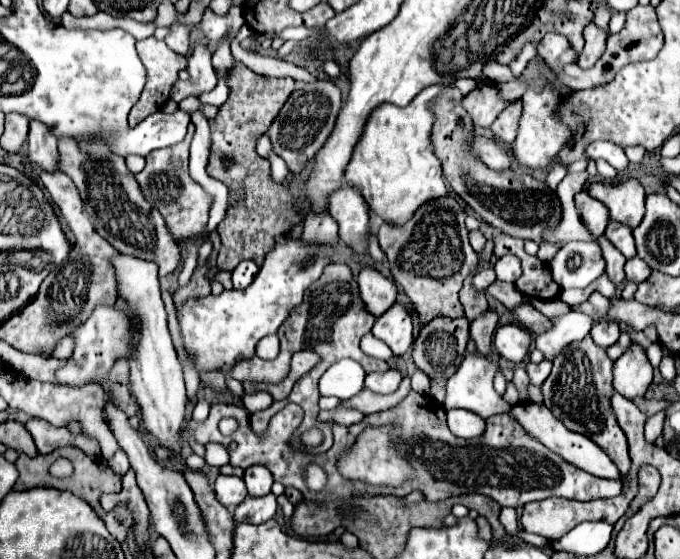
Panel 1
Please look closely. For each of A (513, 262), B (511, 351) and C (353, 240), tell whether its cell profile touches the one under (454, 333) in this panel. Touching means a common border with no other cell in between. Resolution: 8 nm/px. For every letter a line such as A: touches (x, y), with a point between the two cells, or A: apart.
A: apart
B: apart
C: apart

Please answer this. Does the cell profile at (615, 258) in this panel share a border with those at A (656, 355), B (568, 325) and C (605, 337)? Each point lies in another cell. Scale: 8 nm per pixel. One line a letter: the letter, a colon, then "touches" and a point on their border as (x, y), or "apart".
A: apart
B: apart
C: apart

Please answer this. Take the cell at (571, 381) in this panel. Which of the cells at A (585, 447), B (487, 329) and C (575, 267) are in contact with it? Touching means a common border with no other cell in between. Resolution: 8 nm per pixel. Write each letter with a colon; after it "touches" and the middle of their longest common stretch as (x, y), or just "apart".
A: touches (586, 437)
B: apart
C: apart

